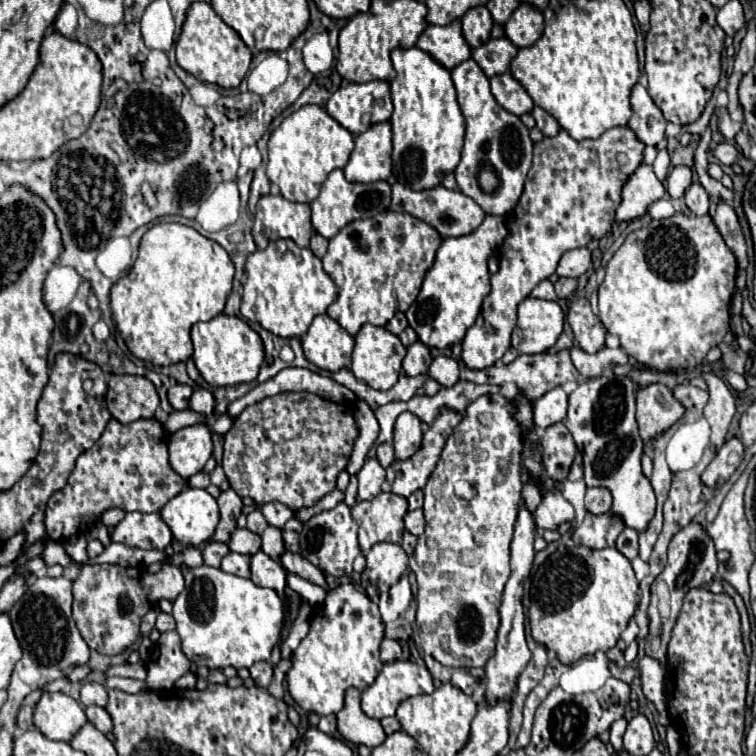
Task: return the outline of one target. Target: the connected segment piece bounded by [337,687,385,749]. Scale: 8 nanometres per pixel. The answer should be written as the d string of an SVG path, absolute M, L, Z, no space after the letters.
M347 689L345 691L345 707L337 713L337 731L351 743L377 747L385 741L385 731L377 719L367 717L359 705L361 691Z

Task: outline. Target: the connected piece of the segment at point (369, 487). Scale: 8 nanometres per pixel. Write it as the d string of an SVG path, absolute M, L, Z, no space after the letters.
M367 459L357 479L359 479L359 499L373 499L381 493L385 469L381 467L381 463L377 463L377 459Z

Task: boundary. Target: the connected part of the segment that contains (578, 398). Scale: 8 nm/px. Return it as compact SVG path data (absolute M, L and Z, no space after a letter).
M601 375L593 381L581 381L569 395L565 427L571 431L583 455L583 477L587 487L607 487L613 493L611 515L617 515L625 527L637 533L645 531L655 515L655 493L649 479L641 473L643 443L635 425L633 381L621 375Z

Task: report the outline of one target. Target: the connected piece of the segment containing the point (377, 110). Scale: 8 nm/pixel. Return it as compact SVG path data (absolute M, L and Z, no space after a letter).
M369 81L369 83L343 83L327 101L327 113L345 127L351 135L359 135L367 131L375 123L389 121L393 113L391 105L391 91L387 81Z

